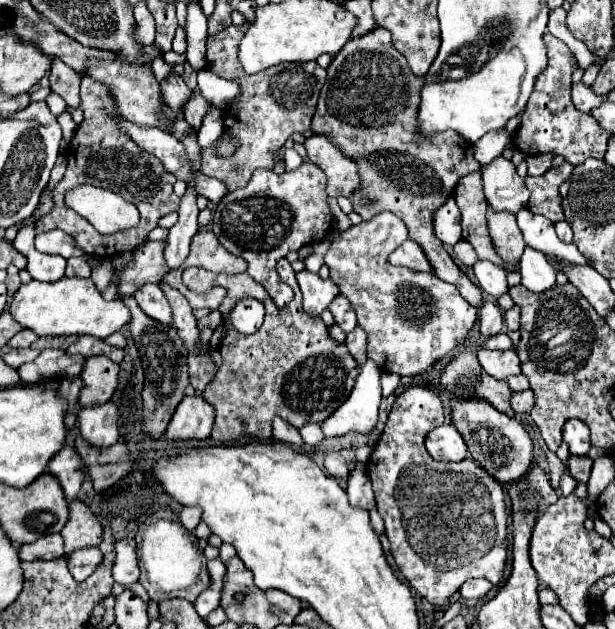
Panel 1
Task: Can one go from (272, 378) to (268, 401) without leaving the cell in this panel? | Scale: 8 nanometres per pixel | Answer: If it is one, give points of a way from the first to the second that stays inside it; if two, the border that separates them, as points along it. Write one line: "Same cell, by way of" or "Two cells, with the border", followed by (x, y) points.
Same cell, by way of (268, 390)

